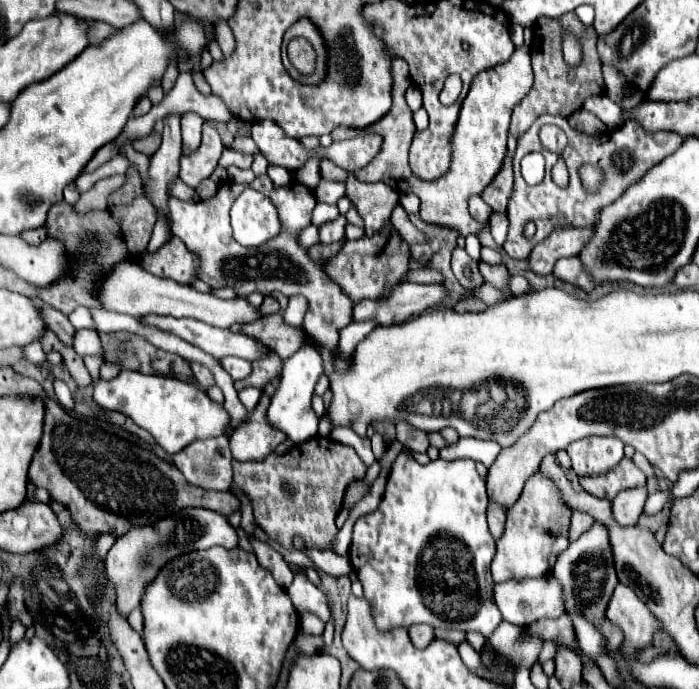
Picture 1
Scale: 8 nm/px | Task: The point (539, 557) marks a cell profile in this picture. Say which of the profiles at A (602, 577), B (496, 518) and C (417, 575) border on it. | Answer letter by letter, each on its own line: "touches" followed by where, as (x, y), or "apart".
A: touches (557, 556)
B: touches (505, 526)
C: touches (491, 562)

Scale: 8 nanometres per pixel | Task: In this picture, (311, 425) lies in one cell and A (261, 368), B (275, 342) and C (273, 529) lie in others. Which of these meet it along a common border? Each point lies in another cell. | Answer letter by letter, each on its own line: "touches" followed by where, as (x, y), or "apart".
A: touches (281, 369)
B: touches (292, 353)
C: touches (305, 441)

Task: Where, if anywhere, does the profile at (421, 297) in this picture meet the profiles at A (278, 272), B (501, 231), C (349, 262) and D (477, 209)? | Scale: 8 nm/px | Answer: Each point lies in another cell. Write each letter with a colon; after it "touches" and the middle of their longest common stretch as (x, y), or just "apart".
A: touches (351, 312)
B: apart
C: touches (368, 298)
D: apart

